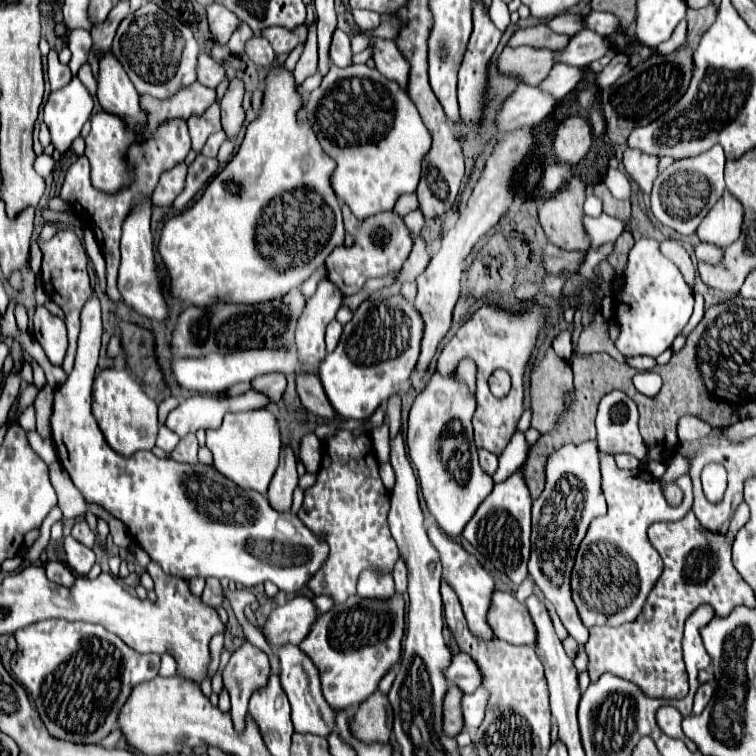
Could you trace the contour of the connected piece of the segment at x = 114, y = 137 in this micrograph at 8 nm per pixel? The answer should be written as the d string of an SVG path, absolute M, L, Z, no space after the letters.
M99 112L91 118L91 132L85 138L87 148L85 148L85 156L91 162L91 174L93 174L93 186L97 186L99 190L105 192L113 192L121 186L125 186L125 182L129 182L129 168L125 162L125 152L129 148L129 144L135 142L135 136L125 132L125 124L121 122L121 118L115 118L115 114L105 114Z

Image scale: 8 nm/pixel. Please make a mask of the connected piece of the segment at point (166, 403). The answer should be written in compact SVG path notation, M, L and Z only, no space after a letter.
M173 396L165 398L165 400L159 404L159 422L161 422L161 424L165 422L167 414L169 414L173 408L177 408L177 404L179 404L179 400L177 400L177 398L173 398Z

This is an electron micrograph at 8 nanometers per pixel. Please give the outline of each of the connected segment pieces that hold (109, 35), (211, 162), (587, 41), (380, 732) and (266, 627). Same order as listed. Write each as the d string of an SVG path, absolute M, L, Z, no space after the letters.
M119 2L119 4L111 10L111 14L107 16L105 22L95 24L95 26L91 28L91 36L93 36L93 48L91 48L91 50L93 50L93 54L95 54L97 60L101 60L101 56L103 56L105 52L109 52L111 42L113 42L113 34L115 34L115 30L117 30L121 18L125 18L125 14L129 14L129 2Z
M197 156L193 160L193 164L189 166L189 172L187 172L187 180L185 180L185 188L183 192L175 198L173 202L173 210L175 212L181 212L189 202L191 198L217 174L219 166L217 166L217 160L215 158L205 158L205 156Z
M581 30L575 36L571 36L569 44L561 50L555 50L555 64L567 64L567 66L589 66L589 62L605 56L609 50L609 42L593 34L591 30Z
M373 692L365 702L361 702L349 720L355 738L361 742L389 742L393 726L393 710L389 710L387 696Z
M295 596L283 606L277 606L265 620L261 632L273 648L285 644L299 644L309 626L315 622L315 606L305 596Z

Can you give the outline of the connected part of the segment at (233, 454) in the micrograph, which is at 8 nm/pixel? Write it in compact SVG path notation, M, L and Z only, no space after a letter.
M265 408L225 414L223 424L219 428L207 430L207 448L211 450L213 464L217 470L221 470L221 474L225 474L241 488L251 488L265 494L279 464L281 452L279 422Z

